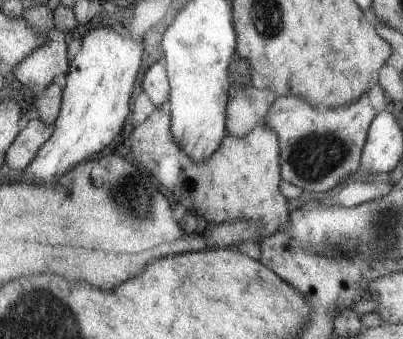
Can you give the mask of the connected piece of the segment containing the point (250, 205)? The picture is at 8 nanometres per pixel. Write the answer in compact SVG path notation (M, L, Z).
M168 101L161 107L156 107L144 122L134 126L130 138L132 138L132 156L136 164L140 164L146 170L145 174L148 174L157 185L168 188L174 194L177 202L184 206L186 212L198 215L209 226L244 219L257 222L262 226L260 234L267 236L272 232L281 231L289 224L286 199L280 194L278 188L281 181L280 144L277 134L264 122L258 123L242 138L233 137L226 132L217 150L209 156L208 160L199 163L192 160L173 139Z

